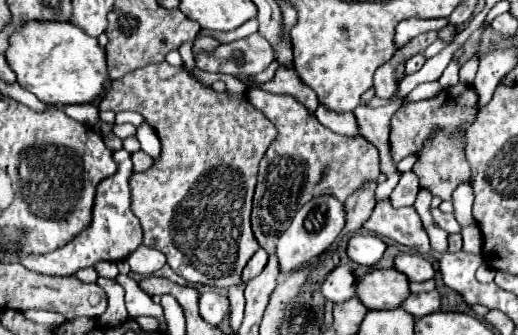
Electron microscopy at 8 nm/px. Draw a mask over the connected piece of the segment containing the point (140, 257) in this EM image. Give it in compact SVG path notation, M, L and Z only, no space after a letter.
M144 244L140 248L136 248L136 252L130 254L126 260L130 264L130 270L144 278L152 276L166 264L166 256L162 252L158 252L156 248L148 248Z

